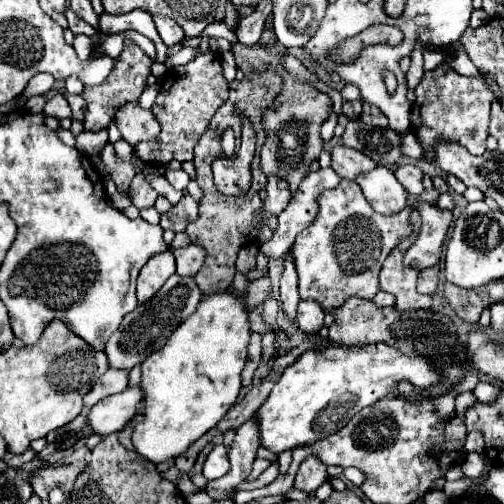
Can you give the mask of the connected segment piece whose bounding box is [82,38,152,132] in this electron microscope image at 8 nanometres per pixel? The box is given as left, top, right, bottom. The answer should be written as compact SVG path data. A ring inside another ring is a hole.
M126 38L124 40L124 50L116 58L110 76L102 84L98 84L98 86L84 86L82 98L88 102L86 116L84 116L84 122L82 122L84 130L98 132L98 130L108 128L108 124L112 122L112 116L116 114L116 108L120 108L122 104L128 104L128 102L138 100L140 94L146 88L146 78L150 74L150 66L152 66L152 60L140 50L140 46L134 40L128 40Z

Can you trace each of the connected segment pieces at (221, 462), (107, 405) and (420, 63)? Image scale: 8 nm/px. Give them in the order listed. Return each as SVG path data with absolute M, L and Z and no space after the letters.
M216 444L204 462L202 474L208 480L216 480L216 478L222 478L224 474L228 474L228 470L230 470L230 462L228 462L226 448L224 448L224 444Z
M138 386L126 388L126 392L100 400L88 412L92 430L100 436L108 436L112 432L122 430L138 414L140 402L142 402L142 392Z
M416 44L414 48L416 48L416 50L412 50L412 54L410 54L412 66L410 66L410 70L406 72L408 88L410 88L410 90L414 90L414 88L418 86L418 82L422 80L422 76L424 76L424 58L422 58L424 46L422 46L422 44Z

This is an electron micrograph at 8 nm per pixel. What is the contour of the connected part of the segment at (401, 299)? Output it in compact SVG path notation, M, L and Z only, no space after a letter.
M388 258L380 272L380 290L396 296L394 310L410 312L410 310L430 310L432 296L424 296L416 290L418 270L404 266L400 258Z

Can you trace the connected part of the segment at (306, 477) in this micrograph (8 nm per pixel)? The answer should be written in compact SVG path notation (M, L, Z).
M314 454L314 456L308 456L302 460L300 470L296 474L296 480L294 480L294 488L304 490L304 492L314 492L322 482L326 482L326 478L328 478L326 466Z

